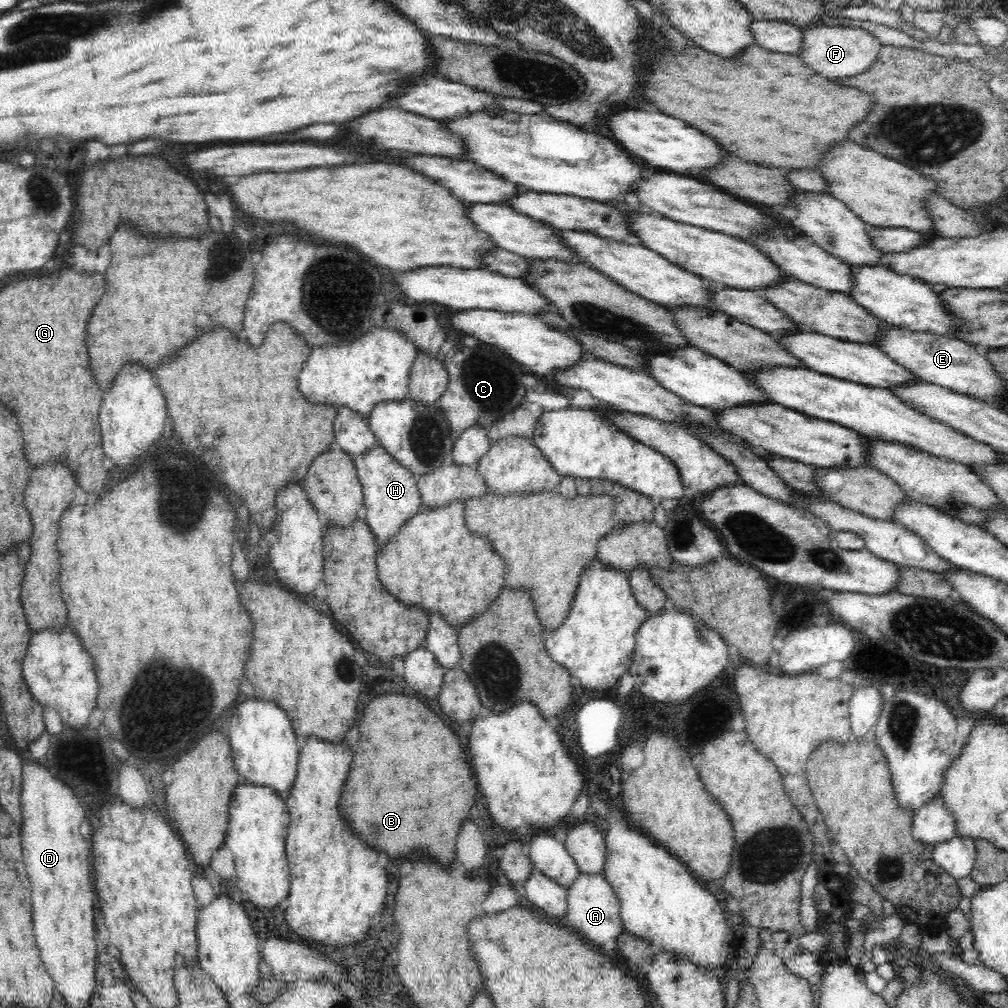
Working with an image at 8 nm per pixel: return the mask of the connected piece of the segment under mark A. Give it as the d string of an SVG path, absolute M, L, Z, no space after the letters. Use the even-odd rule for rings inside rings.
M579 873L578 879L567 890L567 913L564 920L570 929L577 930L582 938L594 943L598 949L612 949L623 931L620 909L620 901L605 880L604 874Z

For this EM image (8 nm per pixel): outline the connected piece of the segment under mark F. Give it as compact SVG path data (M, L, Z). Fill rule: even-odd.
M822 24L802 30L802 46L798 57L815 72L827 79L854 77L862 74L873 64L882 48L882 42L868 30L858 26Z

